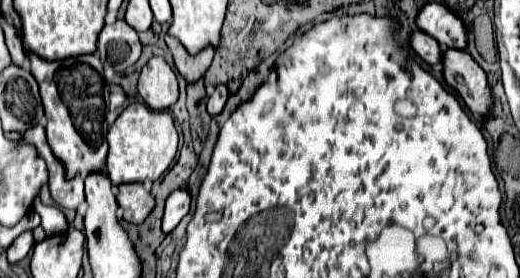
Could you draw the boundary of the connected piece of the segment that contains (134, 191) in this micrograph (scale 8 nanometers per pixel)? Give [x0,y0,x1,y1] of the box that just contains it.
[116,183,154,225]

